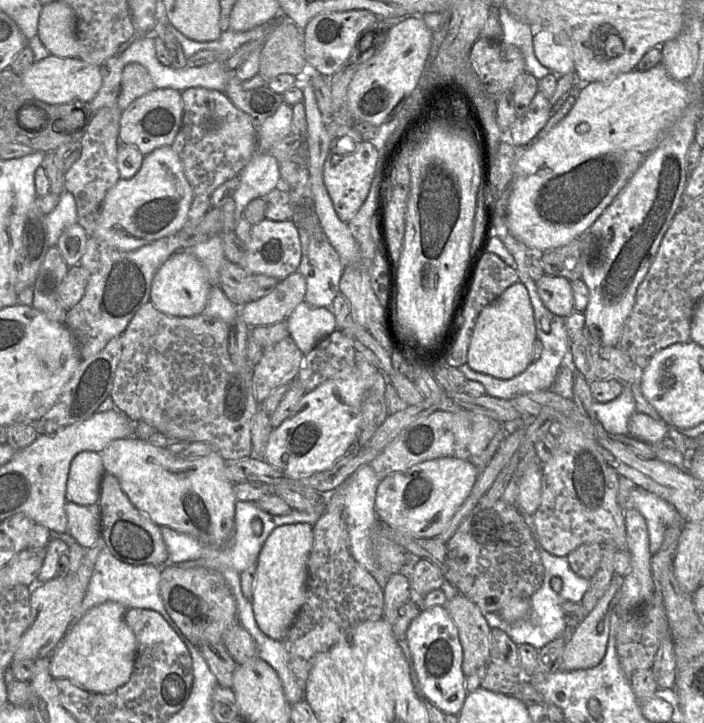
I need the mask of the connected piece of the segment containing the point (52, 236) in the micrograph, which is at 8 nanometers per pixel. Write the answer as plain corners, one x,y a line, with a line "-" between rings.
66,191
60,197
54,210
46,215
46,228
50,248
56,246
61,234
76,222
76,202
73,195

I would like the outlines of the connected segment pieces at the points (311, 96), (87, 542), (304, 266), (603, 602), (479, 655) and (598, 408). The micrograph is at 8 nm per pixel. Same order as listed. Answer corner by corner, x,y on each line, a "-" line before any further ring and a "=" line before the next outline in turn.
306,63
301,73
295,76
295,85
303,92
302,102
305,107
307,121
306,143
308,159
311,167
317,167
319,173
329,154
329,137
311,84
311,78
316,73
318,72
310,64
=
66,502
68,533
84,548
92,548
101,537
101,518
98,503
79,505
=
297,226
297,229
302,251
298,271
305,277
307,286
305,301
313,307
330,308
335,297
340,292
340,279
344,264
321,226
317,226
315,229
305,229
302,226
=
615,575
596,607
582,619
567,639
560,669
573,671
597,666
605,656
609,619
617,601
623,575
=
461,593
446,604
457,626
463,650
462,671
467,676
490,660
490,635
492,628
478,606
=
624,385
621,394
607,403
594,401
589,416
612,434
629,435
629,419
637,412
632,390

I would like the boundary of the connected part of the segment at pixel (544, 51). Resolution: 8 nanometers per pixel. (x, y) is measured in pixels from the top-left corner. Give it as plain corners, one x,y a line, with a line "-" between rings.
548,30
536,33
533,37
534,53
539,62
553,73
564,75
574,73
571,49
558,41

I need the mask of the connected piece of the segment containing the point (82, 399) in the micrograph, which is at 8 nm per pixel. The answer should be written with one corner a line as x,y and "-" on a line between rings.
122,337
113,338
99,353
81,360
75,373
64,386
52,408
33,422
39,434
53,435
63,428
84,421
98,411
103,401
111,396
116,369
122,355

